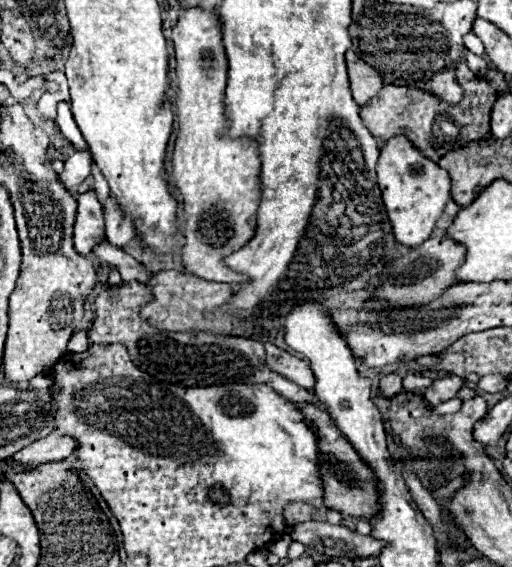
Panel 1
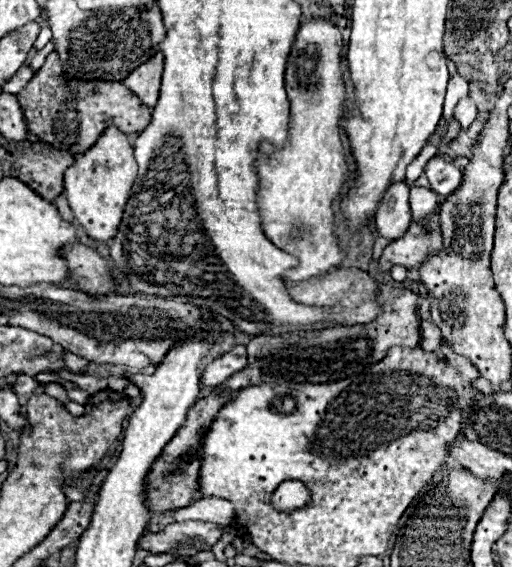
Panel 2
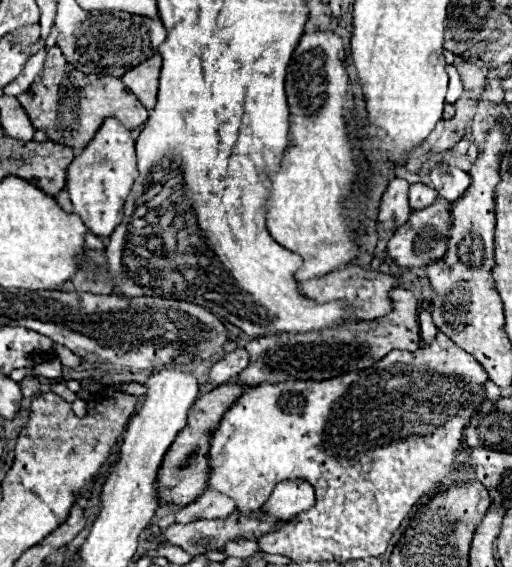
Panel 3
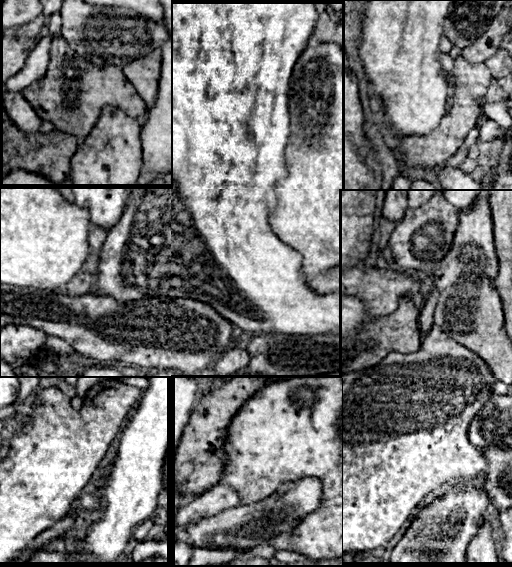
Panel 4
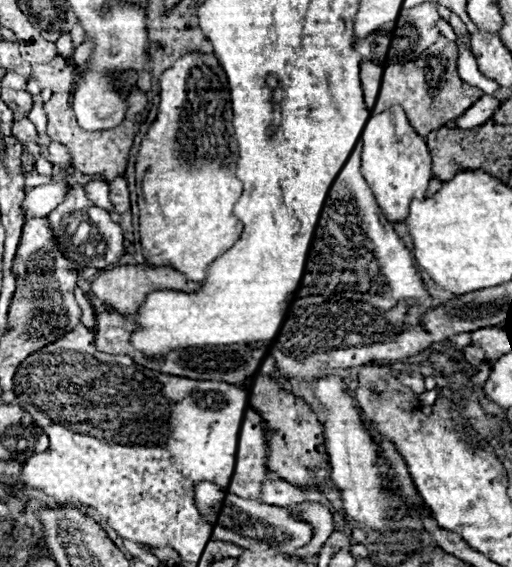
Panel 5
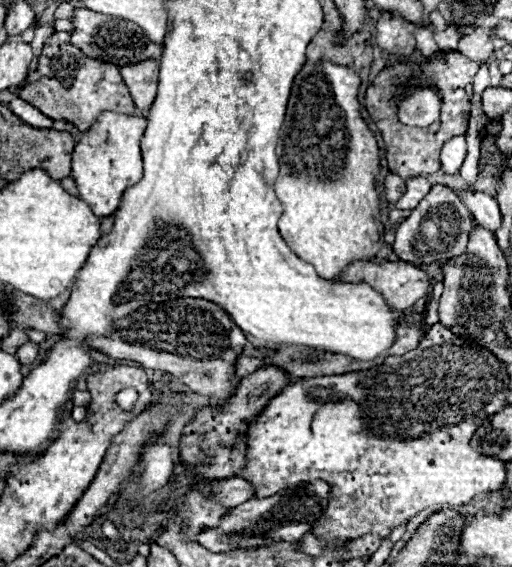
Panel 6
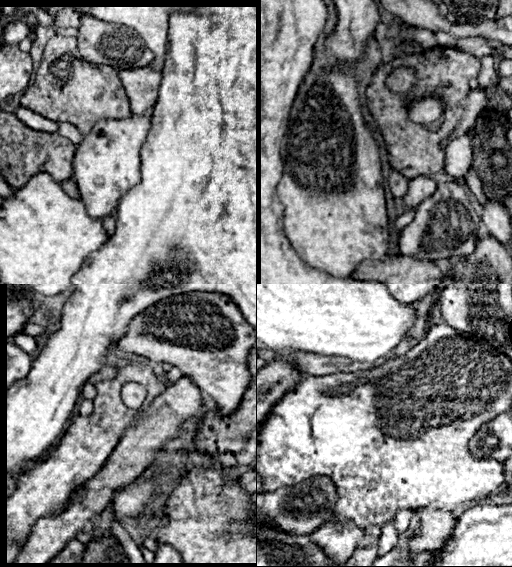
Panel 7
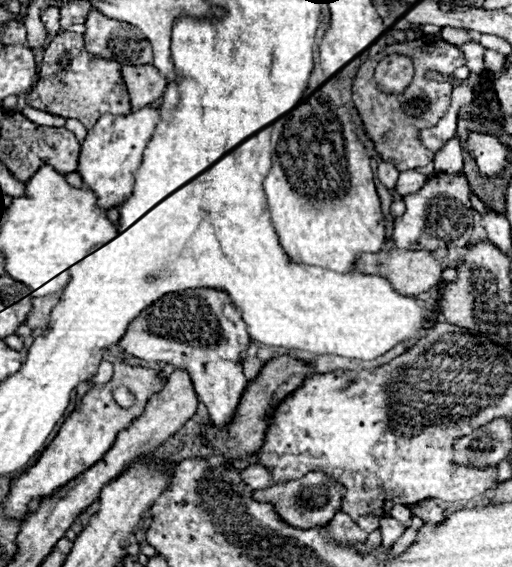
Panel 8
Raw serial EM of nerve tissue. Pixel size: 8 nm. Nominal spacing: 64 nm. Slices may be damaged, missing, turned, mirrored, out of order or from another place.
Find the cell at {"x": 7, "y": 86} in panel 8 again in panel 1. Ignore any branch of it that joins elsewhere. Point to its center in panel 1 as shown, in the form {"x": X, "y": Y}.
{"x": 504, "y": 52}

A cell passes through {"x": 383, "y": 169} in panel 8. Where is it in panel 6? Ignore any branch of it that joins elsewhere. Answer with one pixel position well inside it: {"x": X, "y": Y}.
{"x": 394, "y": 186}

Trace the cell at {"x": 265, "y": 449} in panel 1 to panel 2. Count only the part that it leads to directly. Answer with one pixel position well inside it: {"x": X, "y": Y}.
{"x": 364, "y": 447}

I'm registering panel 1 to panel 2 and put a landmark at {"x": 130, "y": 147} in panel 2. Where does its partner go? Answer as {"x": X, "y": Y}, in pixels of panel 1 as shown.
{"x": 381, "y": 147}

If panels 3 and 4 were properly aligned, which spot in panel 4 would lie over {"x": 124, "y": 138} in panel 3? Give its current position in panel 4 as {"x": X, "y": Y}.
{"x": 126, "y": 132}

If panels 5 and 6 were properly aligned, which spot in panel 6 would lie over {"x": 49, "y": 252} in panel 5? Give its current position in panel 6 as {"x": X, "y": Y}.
{"x": 466, "y": 251}

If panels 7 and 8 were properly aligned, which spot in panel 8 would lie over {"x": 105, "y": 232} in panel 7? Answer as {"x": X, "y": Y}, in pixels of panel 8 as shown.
{"x": 108, "y": 228}

